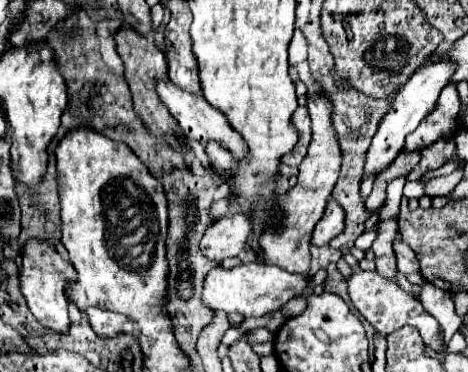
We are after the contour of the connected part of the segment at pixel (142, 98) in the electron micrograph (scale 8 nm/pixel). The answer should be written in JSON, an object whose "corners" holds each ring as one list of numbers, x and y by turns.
{"corners":[[121,26,115,32,115,42,117,42,117,54,121,56,123,66,125,66,125,80,127,80,127,84,131,88,135,110,143,118,143,122,149,128,149,132,161,134,161,136,175,136,175,134,179,134,177,122,169,114,167,106,155,94,155,84,159,80,169,80,167,74,165,74,165,70,167,70,165,54,155,46,153,38,137,34,133,28,127,28,127,26]]}

